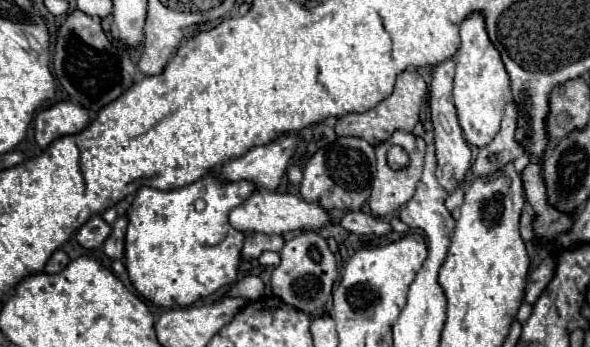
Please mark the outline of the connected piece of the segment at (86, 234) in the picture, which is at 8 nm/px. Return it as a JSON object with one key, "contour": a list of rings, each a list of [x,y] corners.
{"contour":[[[94,215],[92,219],[88,219],[88,221],[80,227],[76,239],[78,239],[78,243],[80,243],[84,249],[96,249],[96,247],[100,247],[100,245],[104,243],[104,239],[110,235],[110,229],[112,229],[112,227],[110,227],[100,215]]]}

